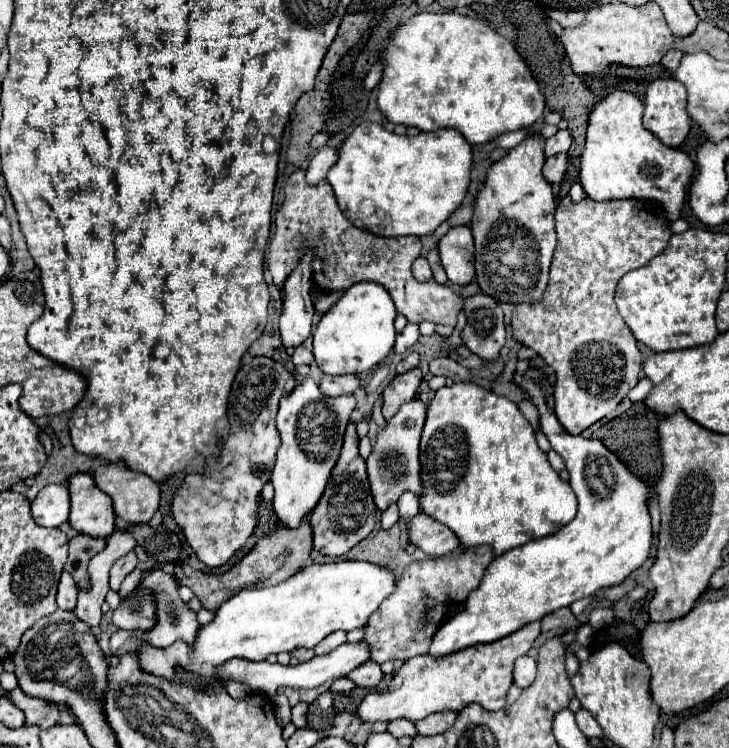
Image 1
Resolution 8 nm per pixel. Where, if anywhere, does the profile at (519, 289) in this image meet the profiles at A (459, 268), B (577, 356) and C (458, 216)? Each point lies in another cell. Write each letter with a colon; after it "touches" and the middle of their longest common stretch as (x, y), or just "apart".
A: touches (474, 252)
B: touches (550, 262)
C: touches (473, 212)

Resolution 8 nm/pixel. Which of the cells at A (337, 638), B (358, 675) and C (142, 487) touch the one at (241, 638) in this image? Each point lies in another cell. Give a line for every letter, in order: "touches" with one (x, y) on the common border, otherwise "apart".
A: touches (328, 635)
B: apart
C: apart

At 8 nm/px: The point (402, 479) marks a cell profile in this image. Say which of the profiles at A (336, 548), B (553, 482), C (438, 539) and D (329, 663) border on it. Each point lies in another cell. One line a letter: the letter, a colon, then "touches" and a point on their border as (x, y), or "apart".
A: touches (369, 485)
B: touches (419, 452)
C: apart
D: apart

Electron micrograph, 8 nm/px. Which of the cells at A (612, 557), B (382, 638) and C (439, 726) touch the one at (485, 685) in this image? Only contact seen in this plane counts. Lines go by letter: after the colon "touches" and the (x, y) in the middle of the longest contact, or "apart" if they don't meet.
A: touches (483, 643)
B: touches (413, 657)
C: touches (435, 713)

